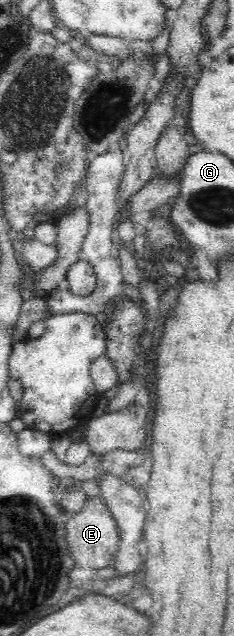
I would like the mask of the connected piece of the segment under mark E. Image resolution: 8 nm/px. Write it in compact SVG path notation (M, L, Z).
M88 497L83 508L64 523L66 543L74 560L74 568L97 571L112 566L120 536L115 519L101 497Z

